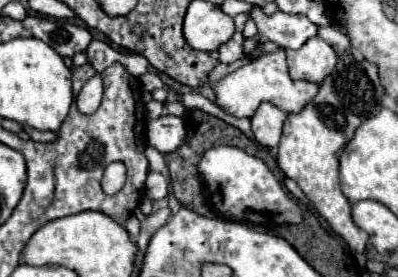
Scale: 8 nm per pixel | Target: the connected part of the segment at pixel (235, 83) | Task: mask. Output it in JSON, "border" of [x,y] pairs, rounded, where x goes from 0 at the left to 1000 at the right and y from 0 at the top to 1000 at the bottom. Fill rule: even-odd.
{"border":[[[698,181],[688,195],[643,209],[623,238],[608,238],[593,260],[563,274],[558,289],[543,296],[538,332],[543,332],[543,375],[563,390],[573,412],[593,426],[633,426],[658,368],[683,368],[688,383],[698,383],[724,412],[749,412],[799,339],[799,303],[769,289],[739,296],[724,267],[719,195],[714,181]]]}

